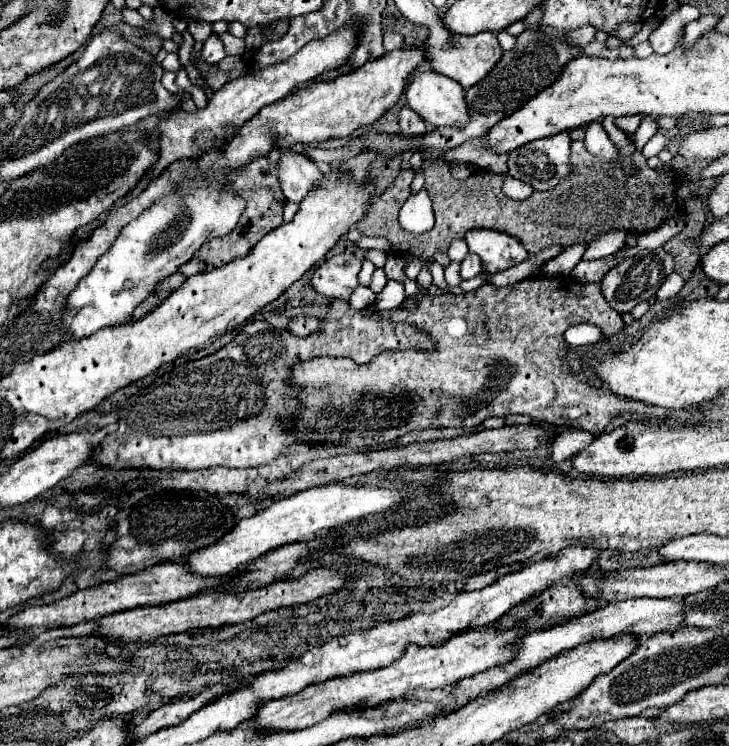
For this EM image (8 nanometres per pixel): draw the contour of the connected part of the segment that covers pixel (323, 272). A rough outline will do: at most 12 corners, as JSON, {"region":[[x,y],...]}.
{"region":[[332,256],[312,276],[326,298],[348,300],[358,286],[362,260]]}

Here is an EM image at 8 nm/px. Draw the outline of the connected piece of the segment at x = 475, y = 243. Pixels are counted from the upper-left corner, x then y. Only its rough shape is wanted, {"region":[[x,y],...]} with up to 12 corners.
{"region":[[472,230],[470,252],[496,274],[526,260],[526,248],[496,230]]}

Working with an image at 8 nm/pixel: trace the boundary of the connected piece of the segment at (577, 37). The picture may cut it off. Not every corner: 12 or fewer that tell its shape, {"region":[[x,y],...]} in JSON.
{"region":[[582,26],[564,36],[568,44],[586,46],[596,38],[598,28]]}

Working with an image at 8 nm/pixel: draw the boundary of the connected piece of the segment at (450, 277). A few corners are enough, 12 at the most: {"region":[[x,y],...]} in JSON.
{"region":[[458,262],[444,268],[448,288],[460,286]]}

